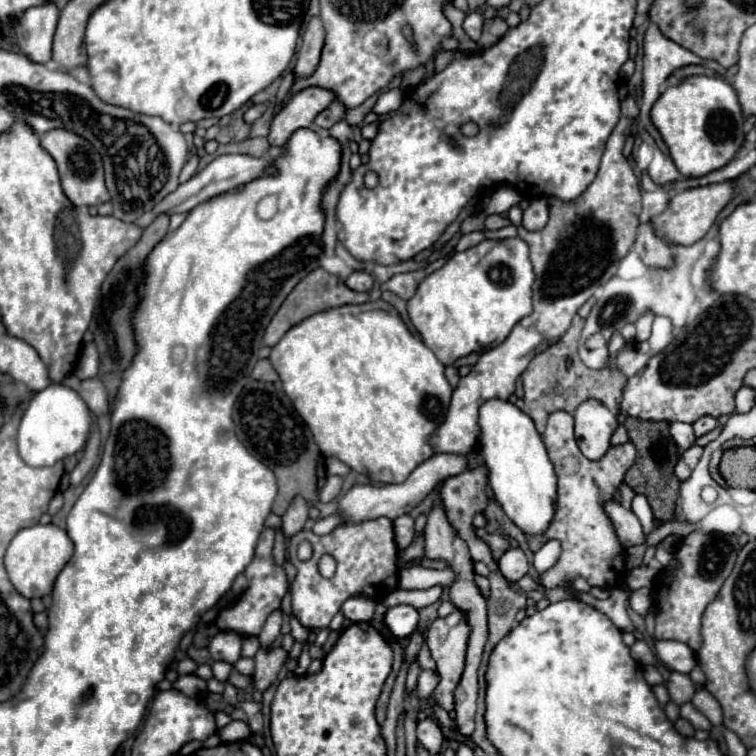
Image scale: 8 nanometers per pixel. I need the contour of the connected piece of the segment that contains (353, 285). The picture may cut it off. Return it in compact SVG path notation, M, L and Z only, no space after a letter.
M356 270L346 278L346 286L354 292L370 292L374 286L374 278L368 272Z

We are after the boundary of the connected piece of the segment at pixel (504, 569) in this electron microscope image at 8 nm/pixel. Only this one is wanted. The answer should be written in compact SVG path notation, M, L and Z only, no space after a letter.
M510 548L498 560L500 572L508 582L518 582L522 576L528 574L528 558L520 548Z

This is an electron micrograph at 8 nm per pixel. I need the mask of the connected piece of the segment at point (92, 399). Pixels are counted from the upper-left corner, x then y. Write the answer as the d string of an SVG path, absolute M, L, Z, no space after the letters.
M70 374L70 378L66 378L66 382L62 382L62 384L78 390L78 394L82 394L84 402L88 404L88 408L92 410L94 416L108 414L108 392L98 378L78 380L74 374Z

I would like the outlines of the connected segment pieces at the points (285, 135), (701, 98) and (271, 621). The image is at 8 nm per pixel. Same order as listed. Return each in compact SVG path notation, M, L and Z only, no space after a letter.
M310 86L294 94L272 120L272 130L268 134L270 144L284 146L296 130L310 128L314 118L322 110L326 110L334 100L336 100L336 94L320 86Z
M700 74L668 86L652 106L650 116L676 168L686 178L698 178L722 168L744 144L744 116L738 96L722 78Z
M282 610L274 612L274 614L268 618L268 622L266 622L262 634L258 636L260 642L262 642L262 648L270 648L270 644L274 642L274 638L280 634L280 626L282 626Z

